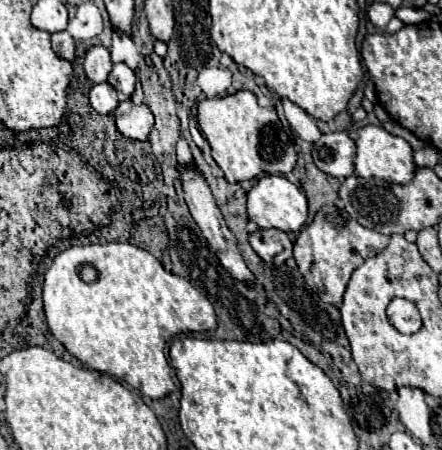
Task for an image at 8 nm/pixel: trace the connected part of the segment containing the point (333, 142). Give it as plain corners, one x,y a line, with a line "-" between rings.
345,131
325,133
313,143
313,163
327,175
345,179
353,175
355,143

